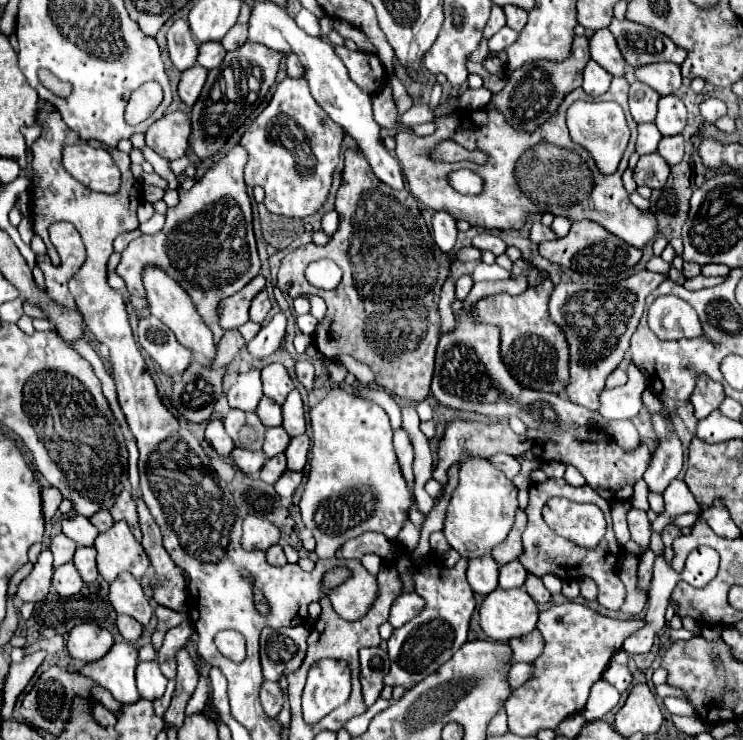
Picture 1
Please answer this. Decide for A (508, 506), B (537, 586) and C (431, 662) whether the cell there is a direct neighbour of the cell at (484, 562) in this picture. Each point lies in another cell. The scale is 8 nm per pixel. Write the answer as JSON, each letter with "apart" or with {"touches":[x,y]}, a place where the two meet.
{"A":{"touches":[478,556]},"B":"apart","C":{"touches":[466,577]}}

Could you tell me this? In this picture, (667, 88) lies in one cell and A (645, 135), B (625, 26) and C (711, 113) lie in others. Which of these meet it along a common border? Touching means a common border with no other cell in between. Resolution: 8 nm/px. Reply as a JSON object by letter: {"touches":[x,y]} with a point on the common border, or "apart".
{"A":"apart","B":{"touches":[658,62]},"C":"apart"}

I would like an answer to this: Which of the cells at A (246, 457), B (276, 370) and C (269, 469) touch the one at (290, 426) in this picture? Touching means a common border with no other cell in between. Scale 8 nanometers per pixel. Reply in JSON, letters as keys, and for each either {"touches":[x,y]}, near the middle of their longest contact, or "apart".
{"A":"apart","B":{"touches":[286,396]},"C":"apart"}

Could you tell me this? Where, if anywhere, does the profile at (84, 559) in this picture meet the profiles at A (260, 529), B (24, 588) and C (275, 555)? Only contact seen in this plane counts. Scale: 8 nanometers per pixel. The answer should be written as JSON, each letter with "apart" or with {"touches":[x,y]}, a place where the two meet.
{"A":"apart","B":"apart","C":"apart"}

